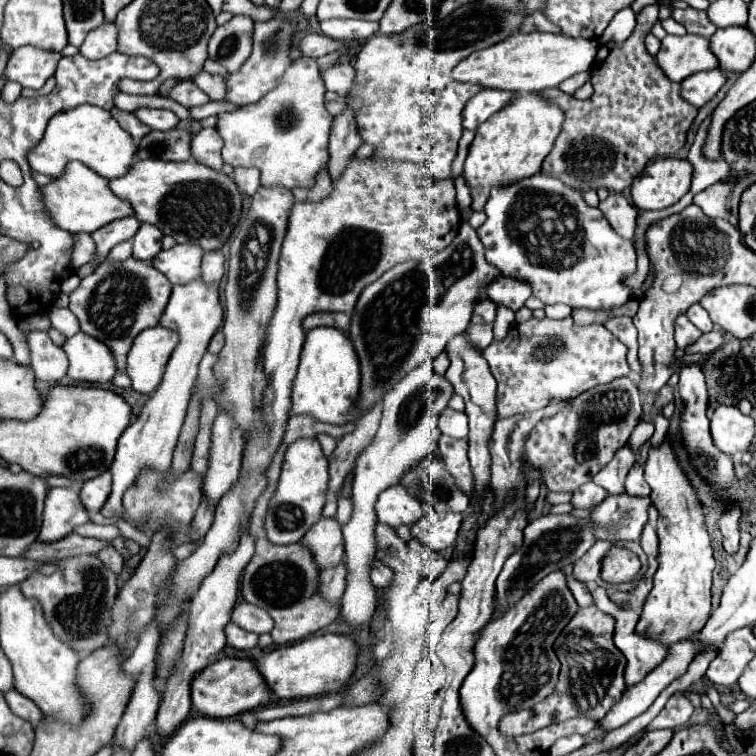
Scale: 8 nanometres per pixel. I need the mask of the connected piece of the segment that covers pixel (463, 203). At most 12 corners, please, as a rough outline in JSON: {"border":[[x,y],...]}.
{"border":[[458,177],[456,185],[456,203],[458,209],[470,207],[468,187],[464,179]]}

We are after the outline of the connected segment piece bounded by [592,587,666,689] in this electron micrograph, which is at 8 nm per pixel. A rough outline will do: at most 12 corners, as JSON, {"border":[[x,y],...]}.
{"border":[[604,587],[594,605],[616,619],[614,643],[626,657],[626,689],[664,657],[664,647],[636,635],[638,613],[620,609]]}

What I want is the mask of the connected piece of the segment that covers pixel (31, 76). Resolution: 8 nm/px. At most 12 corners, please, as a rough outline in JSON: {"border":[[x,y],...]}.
{"border":[[20,47],[8,59],[6,77],[40,89],[54,75],[56,51]]}

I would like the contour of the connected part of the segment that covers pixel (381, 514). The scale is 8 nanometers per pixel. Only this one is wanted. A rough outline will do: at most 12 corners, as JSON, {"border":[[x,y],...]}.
{"border":[[404,485],[380,493],[376,515],[390,527],[414,525],[424,503]]}

